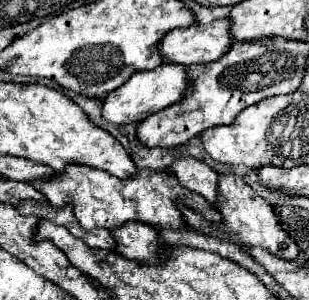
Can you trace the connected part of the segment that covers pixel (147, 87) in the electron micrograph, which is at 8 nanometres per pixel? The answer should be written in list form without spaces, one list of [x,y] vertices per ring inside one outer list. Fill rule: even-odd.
[[[161,64],[155,70],[147,72],[137,72],[133,74],[121,88],[113,90],[105,100],[103,100],[103,116],[105,120],[113,124],[129,124],[129,122],[141,122],[147,116],[177,104],[187,90],[187,68],[181,64]]]

